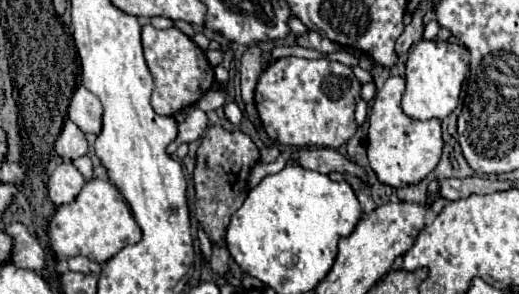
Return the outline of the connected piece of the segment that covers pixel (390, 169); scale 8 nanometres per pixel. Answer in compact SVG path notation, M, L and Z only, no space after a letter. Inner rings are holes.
M389 77L381 91L377 91L371 115L369 115L369 133L367 133L367 159L369 167L375 171L377 179L389 187L405 187L423 181L439 163L443 139L441 139L441 121L415 121L407 117L401 109L401 95L405 91L403 77Z

